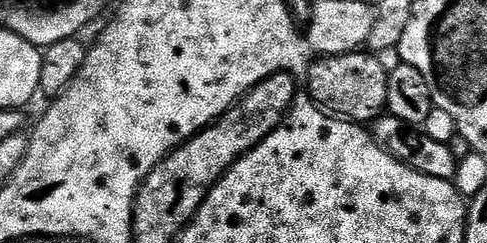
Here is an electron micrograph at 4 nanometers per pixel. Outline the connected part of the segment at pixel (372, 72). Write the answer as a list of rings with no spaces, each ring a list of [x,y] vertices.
[[[362,50],[349,51],[345,55],[328,55],[326,57],[319,57],[310,64],[309,72],[311,76],[308,77],[307,83],[309,94],[312,98],[326,108],[328,111],[342,115],[351,121],[358,121],[360,124],[367,125],[379,118],[388,110],[387,106],[387,91],[389,88],[389,67],[382,63],[380,56],[375,53],[371,55],[363,55]]]

